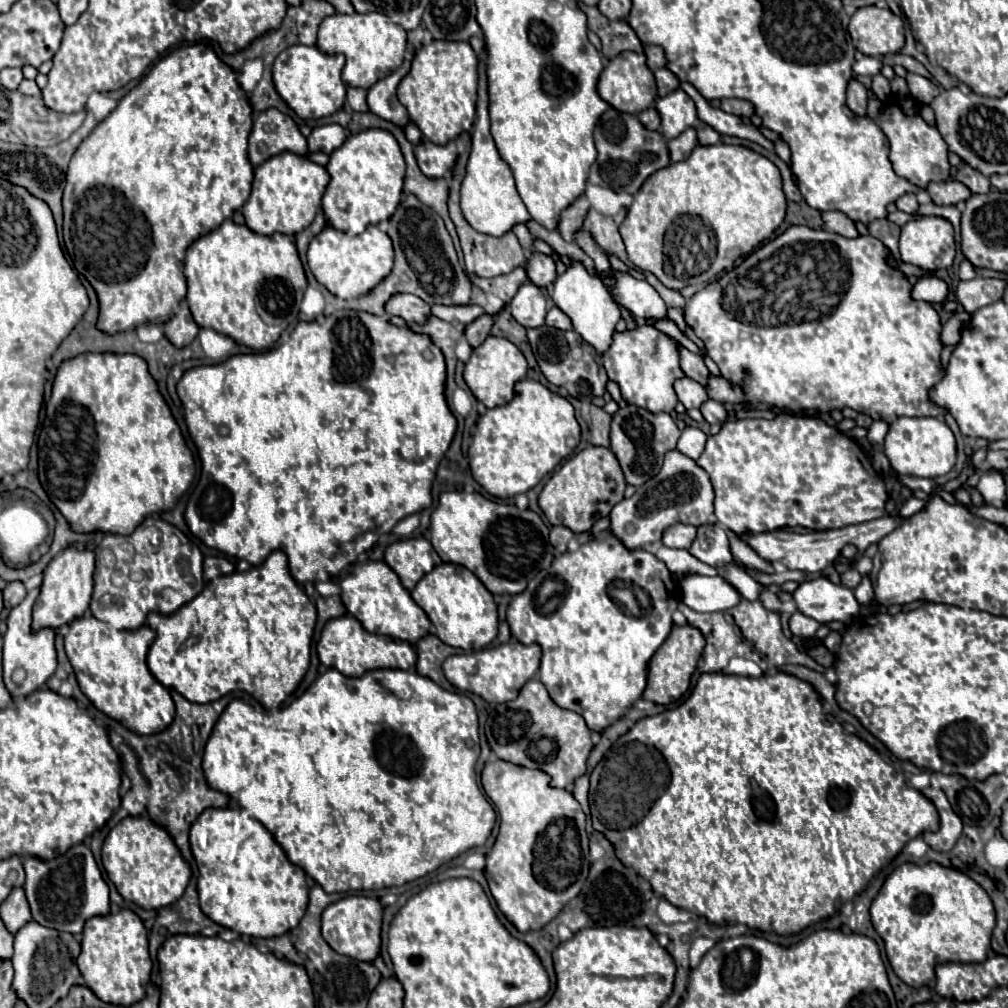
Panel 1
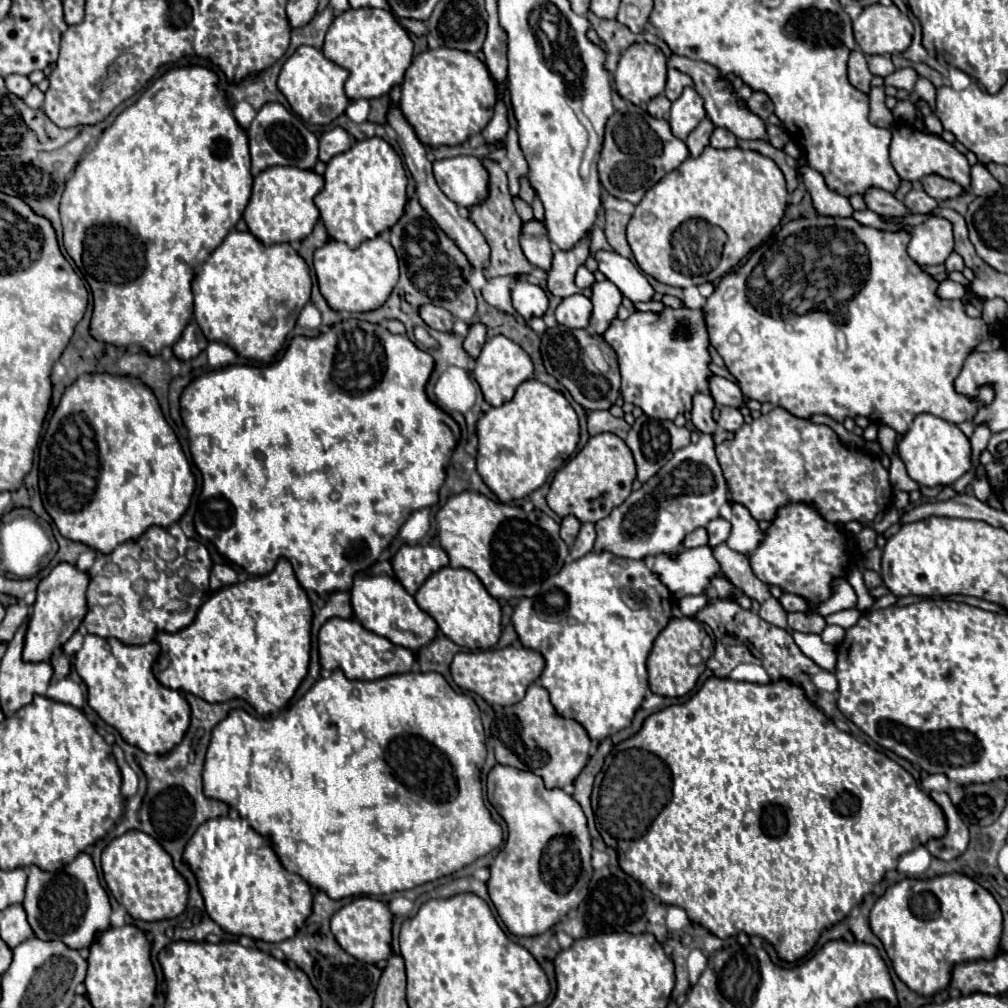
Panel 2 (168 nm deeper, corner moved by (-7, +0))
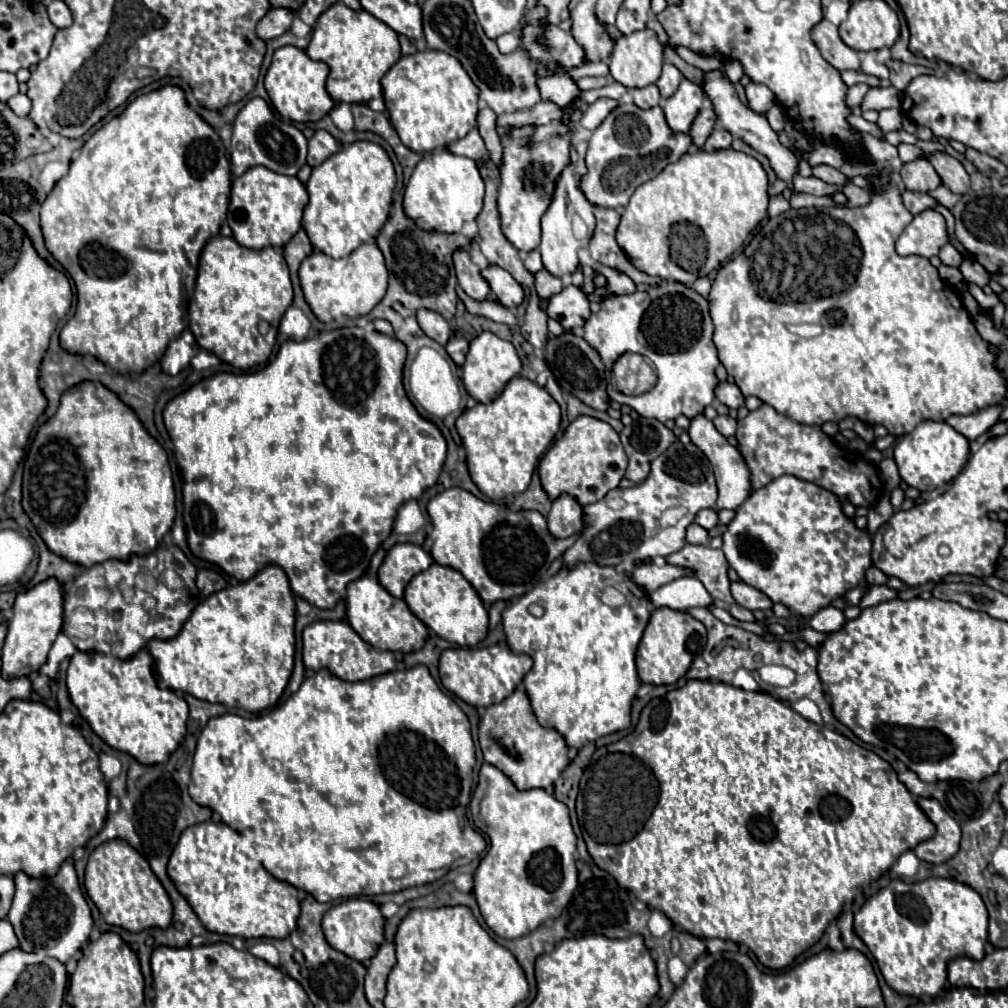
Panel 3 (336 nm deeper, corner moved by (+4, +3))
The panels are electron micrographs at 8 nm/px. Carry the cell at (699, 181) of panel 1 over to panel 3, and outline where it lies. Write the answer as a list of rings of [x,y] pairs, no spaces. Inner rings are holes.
[[[697,149],[685,153],[673,165],[667,165],[655,179],[637,187],[629,205],[625,207],[625,213],[621,215],[621,223],[617,227],[617,243],[639,271],[691,287],[697,277],[709,275],[709,271],[729,259],[735,249],[743,245],[749,233],[761,223],[761,219],[767,215],[767,189],[769,179],[765,169],[755,157],[747,153],[735,149],[713,153]]]

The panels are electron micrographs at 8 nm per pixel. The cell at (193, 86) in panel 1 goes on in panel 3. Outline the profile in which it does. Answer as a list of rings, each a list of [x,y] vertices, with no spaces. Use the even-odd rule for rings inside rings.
[[[165,85],[161,89],[135,97],[125,107],[123,113],[119,113],[99,131],[93,133],[93,137],[81,147],[79,155],[73,159],[69,173],[55,183],[53,191],[47,195],[47,199],[41,205],[41,229],[45,233],[45,245],[51,251],[51,255],[69,271],[77,287],[77,299],[79,299],[77,311],[61,331],[61,345],[67,351],[81,355],[95,355],[109,367],[119,369],[121,373],[143,373],[149,365],[161,359],[161,353],[165,353],[169,341],[173,341],[177,333],[187,329],[187,305],[189,297],[193,295],[193,281],[197,277],[199,253],[205,247],[205,243],[219,233],[219,227],[227,217],[231,179],[233,179],[231,161],[227,157],[223,139],[219,137],[215,127],[211,127],[199,113],[195,113],[189,107],[185,91],[179,85]]]

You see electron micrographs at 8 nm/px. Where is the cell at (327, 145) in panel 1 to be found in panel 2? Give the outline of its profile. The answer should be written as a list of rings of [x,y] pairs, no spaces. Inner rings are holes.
[[[336,126],[336,128],[332,128],[332,130],[328,130],[328,132],[322,134],[318,160],[328,162],[332,156],[336,156],[340,152],[346,152],[350,146],[352,146],[352,140],[350,140],[348,132],[344,128]]]

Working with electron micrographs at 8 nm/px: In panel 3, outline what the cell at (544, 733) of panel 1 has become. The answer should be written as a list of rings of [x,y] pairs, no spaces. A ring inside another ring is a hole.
[[[517,687],[507,699],[485,709],[479,725],[479,745],[485,761],[501,769],[517,789],[553,787],[557,777],[569,765],[569,747],[565,737],[557,729],[539,725],[523,687]]]

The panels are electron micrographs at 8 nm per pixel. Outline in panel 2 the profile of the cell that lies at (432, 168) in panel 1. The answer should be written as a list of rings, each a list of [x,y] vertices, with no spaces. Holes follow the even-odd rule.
[[[454,156],[434,162],[434,180],[458,206],[472,208],[488,198],[488,172],[476,156]]]

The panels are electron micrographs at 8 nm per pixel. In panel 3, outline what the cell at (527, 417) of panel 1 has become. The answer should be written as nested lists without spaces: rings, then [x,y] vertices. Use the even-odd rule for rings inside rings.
[[[521,375],[513,377],[495,401],[487,405],[477,403],[473,409],[463,411],[455,425],[467,451],[467,467],[473,483],[493,501],[523,493],[529,487],[541,455],[555,439],[559,423],[561,409],[557,401],[545,387]]]

